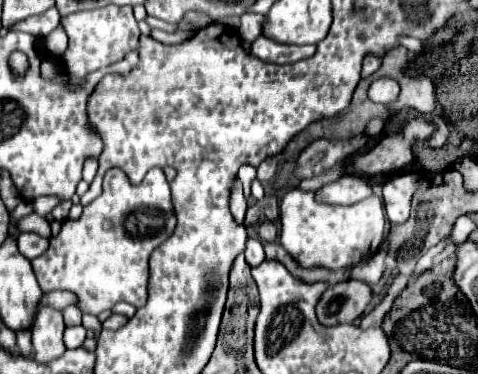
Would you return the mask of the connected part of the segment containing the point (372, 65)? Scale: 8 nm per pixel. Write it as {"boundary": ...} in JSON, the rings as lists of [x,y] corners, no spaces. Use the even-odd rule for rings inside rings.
{"boundary":[[[367,55],[367,57],[363,59],[363,73],[361,73],[361,77],[367,79],[369,75],[373,75],[373,73],[379,69],[379,65],[381,65],[381,59],[379,59],[379,57]]]}

